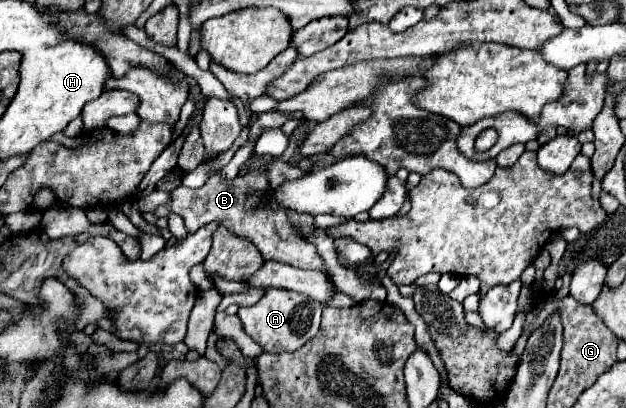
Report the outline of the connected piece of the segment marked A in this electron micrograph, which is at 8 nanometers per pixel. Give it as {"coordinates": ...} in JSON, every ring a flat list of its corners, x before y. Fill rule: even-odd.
{"coordinates":[[269,288,255,306,239,308,237,316,241,318,245,334,251,336,259,346,263,346,265,352,281,354,281,352,295,352,303,344,307,344,311,338,317,336,319,322,321,322,321,310,323,310,323,304,303,294,291,292,291,290]]}

